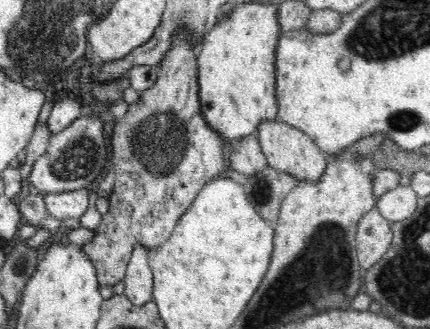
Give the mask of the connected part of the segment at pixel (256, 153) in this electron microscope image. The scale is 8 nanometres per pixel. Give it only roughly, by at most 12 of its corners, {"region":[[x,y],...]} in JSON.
{"region":[[255,135],[234,141],[231,171],[247,177],[268,167]]}

